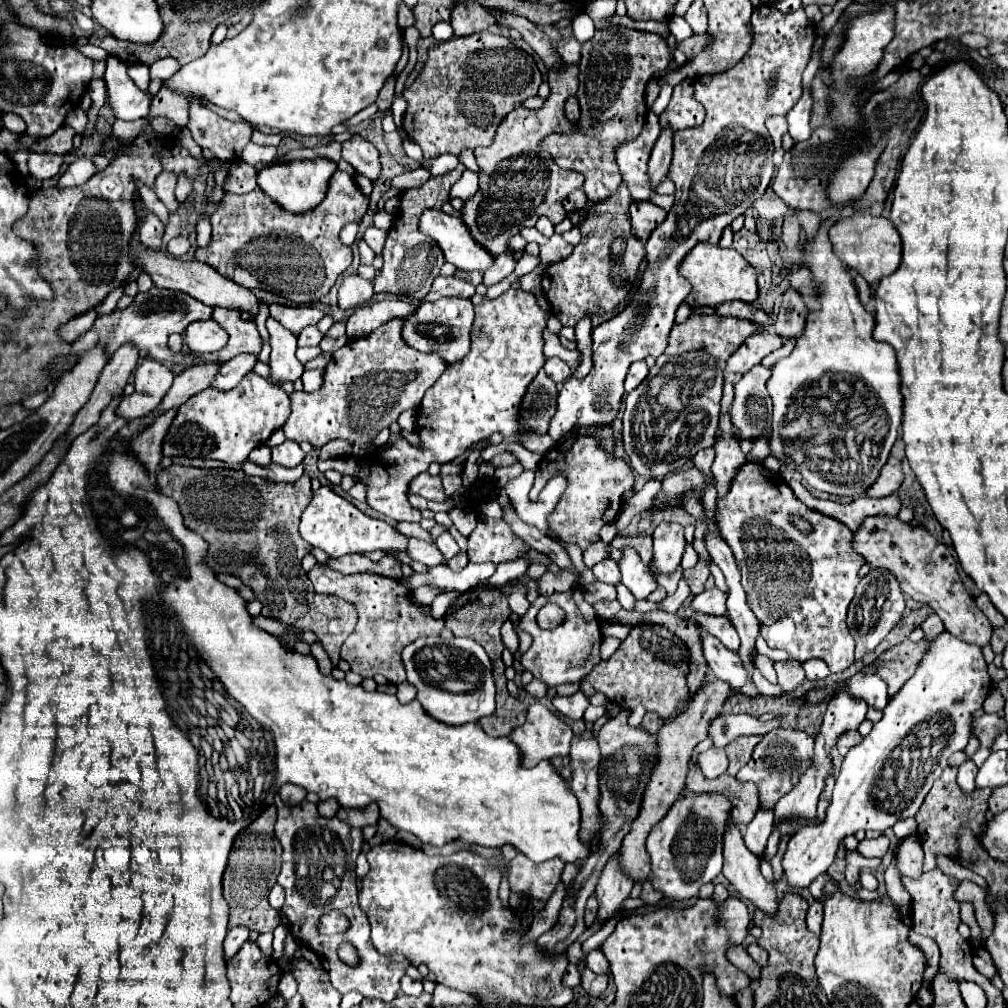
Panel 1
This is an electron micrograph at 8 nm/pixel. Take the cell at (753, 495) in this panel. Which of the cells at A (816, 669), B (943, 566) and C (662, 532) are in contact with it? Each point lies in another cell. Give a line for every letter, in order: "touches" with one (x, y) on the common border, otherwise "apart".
A: touches (818, 659)
B: touches (856, 550)
C: apart

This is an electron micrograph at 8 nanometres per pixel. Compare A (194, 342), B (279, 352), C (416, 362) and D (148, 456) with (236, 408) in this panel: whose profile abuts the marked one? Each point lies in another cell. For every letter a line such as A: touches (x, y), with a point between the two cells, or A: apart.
A: apart
B: touches (273, 383)
C: touches (290, 411)
D: touches (166, 432)

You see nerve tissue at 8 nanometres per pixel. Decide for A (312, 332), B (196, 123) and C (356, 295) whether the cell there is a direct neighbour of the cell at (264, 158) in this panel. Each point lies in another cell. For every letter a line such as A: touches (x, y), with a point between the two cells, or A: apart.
A: apart
B: touches (243, 149)
C: apart

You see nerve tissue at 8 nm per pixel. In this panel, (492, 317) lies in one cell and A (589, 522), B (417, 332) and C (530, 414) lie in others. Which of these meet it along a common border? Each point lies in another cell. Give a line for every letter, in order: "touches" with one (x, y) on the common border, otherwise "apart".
A: touches (550, 450)
B: touches (469, 338)
C: touches (520, 408)

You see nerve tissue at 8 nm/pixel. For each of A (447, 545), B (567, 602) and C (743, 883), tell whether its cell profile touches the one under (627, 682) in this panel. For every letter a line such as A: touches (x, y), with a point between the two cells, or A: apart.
A: apart
B: touches (591, 671)
C: apart

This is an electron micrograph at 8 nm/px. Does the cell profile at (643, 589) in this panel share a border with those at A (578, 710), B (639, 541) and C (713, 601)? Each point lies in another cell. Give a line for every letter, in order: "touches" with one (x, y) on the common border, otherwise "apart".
A: apart
B: touches (637, 554)
C: apart

